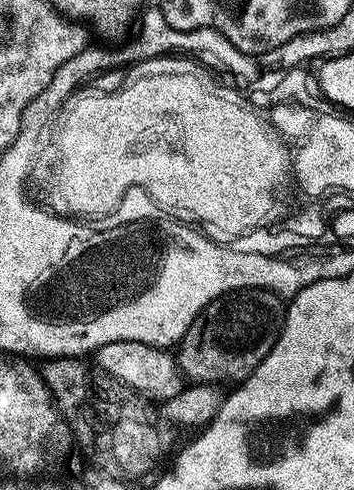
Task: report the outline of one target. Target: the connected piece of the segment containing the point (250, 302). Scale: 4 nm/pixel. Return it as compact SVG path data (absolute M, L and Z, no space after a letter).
M243 289L222 295L206 306L200 326L188 328L177 344L178 366L187 380L196 383L220 385L224 379L246 379L268 357L285 321L283 300L269 289Z

